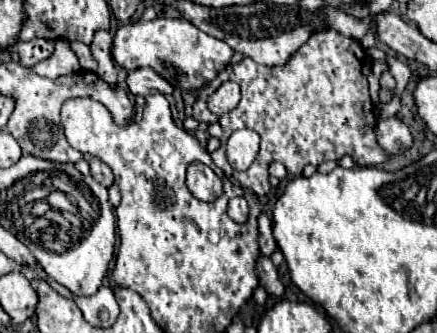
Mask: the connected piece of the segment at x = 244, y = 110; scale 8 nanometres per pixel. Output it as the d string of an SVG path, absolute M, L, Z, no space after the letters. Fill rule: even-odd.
M323 31L323 33L315 33L311 37L311 41L307 41L307 45L301 45L299 53L295 53L295 57L291 57L291 61L287 61L287 65L275 65L275 69L265 67L265 65L257 65L255 61L251 61L249 57L245 57L241 63L227 67L223 73L219 73L219 79L229 79L229 81L237 81L241 85L241 101L239 105L223 115L217 117L207 109L207 95L217 87L217 85L207 85L207 89L201 89L195 103L193 103L193 117L197 121L203 123L215 123L219 121L223 127L223 137L221 137L221 147L217 151L211 153L211 159L217 167L221 167L229 177L237 179L245 189L251 189L255 195L263 197L269 193L269 163L271 161L279 161L285 165L287 173L291 173L293 177L303 173L305 165L319 165L323 161L329 159L341 159L343 155L351 155L355 159L357 165L381 165L383 161L387 161L389 157L383 153L383 149L377 145L375 139L375 123L377 123L377 113L375 113L375 105L369 99L369 89L367 89L367 77L371 73L371 61L367 61L367 53L365 49L359 45L359 55L355 53L357 43L349 37L343 37L341 33L335 31ZM237 129L253 129L259 133L261 143L259 143L259 153L253 161L253 165L247 171L235 171L231 169L227 157L225 157L225 145L227 139L233 131Z

